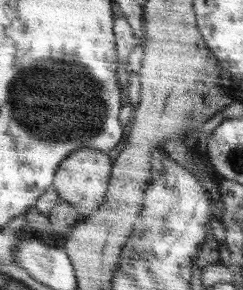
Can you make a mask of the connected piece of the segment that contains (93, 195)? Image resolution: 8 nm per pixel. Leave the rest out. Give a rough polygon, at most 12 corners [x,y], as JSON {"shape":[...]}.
{"shape":[[84,147],[61,163],[60,200],[87,218],[110,183],[107,153]]}

